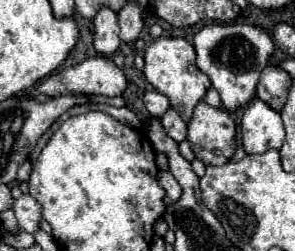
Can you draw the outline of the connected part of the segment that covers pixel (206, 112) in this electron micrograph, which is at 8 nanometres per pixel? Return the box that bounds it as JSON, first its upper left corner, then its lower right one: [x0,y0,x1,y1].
[187,101,237,165]

